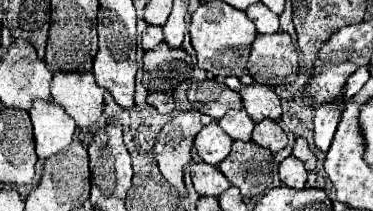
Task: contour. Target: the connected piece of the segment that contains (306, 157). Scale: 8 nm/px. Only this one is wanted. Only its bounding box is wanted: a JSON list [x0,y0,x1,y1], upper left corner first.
[292,137,316,171]

